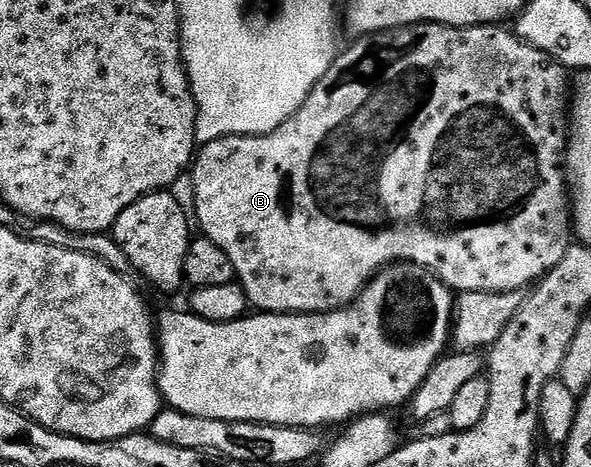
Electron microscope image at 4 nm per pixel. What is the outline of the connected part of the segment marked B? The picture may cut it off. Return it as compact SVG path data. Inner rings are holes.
M421 23L419 25L403 25L397 29L385 29L383 33L370 33L361 36L345 53L343 50L337 56L330 71L326 71L324 78L310 91L306 103L302 103L302 107L298 107L298 111L294 111L294 115L290 115L290 119L286 119L286 123L282 123L277 129L266 135L223 137L203 142L199 146L194 164L190 169L194 181L192 198L196 200L195 224L200 225L199 232L203 236L218 243L218 247L222 247L222 251L226 251L226 255L230 255L230 263L234 263L236 281L244 289L244 294L248 296L249 306L253 310L266 313L329 313L355 301L360 290L384 266L402 261L411 261L414 265L420 265L422 268L430 270L457 294L469 293L470 291L515 293L523 290L525 288L523 285L529 284L528 286L531 286L533 283L539 282L545 273L549 273L567 255L574 241L574 213L570 208L570 190L566 184L566 154L570 132L570 77L564 66L556 62L553 57L549 57L541 49L535 49L533 45L526 44L522 38L516 36L511 28L504 28L508 27L501 27L499 24L464 25L459 29L453 25Z

